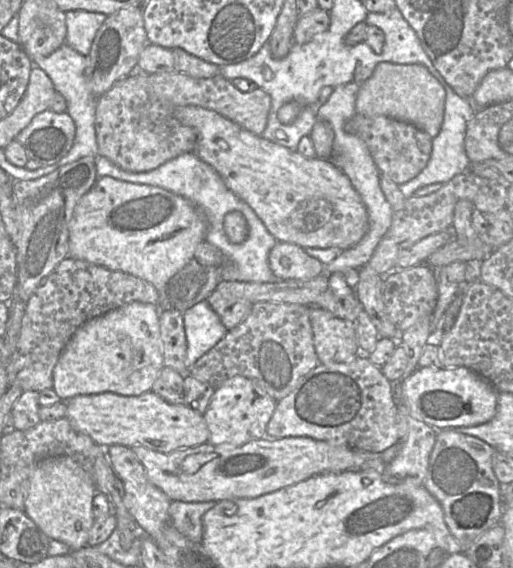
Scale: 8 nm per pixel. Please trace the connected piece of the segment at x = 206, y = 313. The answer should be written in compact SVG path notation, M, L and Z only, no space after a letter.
M206 300L185 310L183 319L187 340L185 365L191 368L225 336L228 330Z

